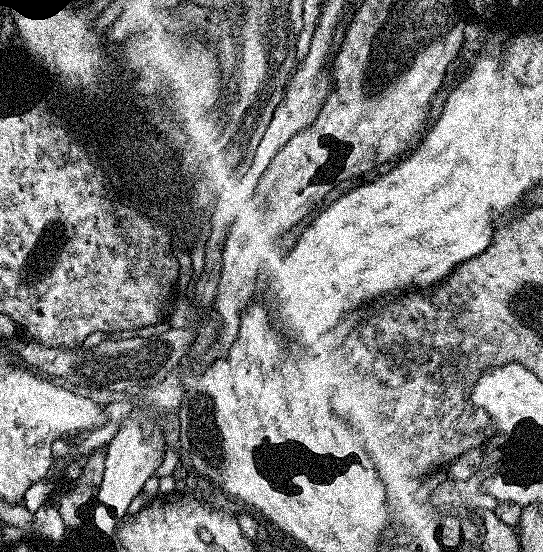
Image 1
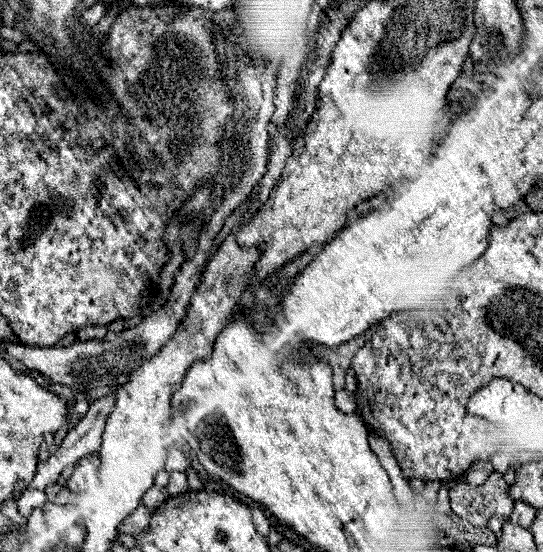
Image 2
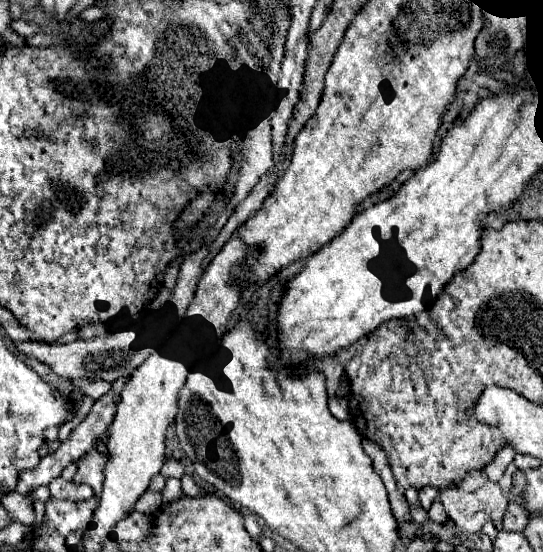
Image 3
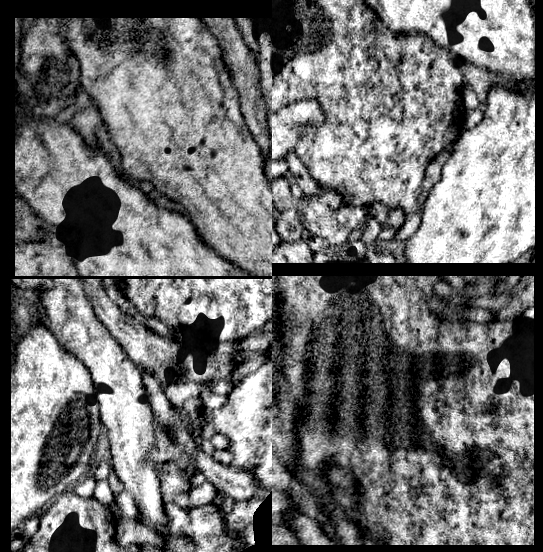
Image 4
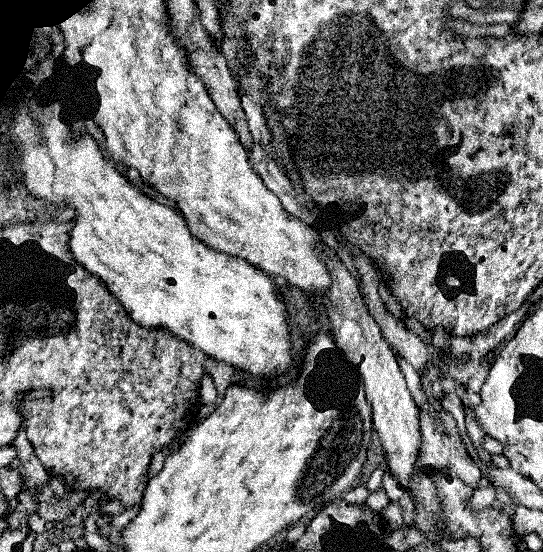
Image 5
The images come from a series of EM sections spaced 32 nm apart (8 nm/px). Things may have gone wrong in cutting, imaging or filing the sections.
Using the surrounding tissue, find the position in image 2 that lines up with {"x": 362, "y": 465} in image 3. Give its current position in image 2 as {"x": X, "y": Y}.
{"x": 368, "y": 460}

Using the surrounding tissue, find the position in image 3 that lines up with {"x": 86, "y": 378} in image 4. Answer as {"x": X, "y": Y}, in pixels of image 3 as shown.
{"x": 191, "y": 382}

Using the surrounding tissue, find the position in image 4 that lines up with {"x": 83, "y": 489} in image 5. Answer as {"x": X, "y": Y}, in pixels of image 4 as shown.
{"x": 359, "y": 207}

